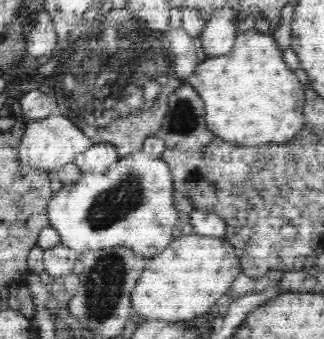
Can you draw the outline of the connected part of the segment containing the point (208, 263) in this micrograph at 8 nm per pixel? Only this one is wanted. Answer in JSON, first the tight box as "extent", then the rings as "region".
{"extent":[131,235,240,322],"region":[[[181,235],[163,253],[146,259],[139,283],[131,293],[132,311],[144,320],[184,322],[208,313],[240,273],[235,247],[222,237]]]}

